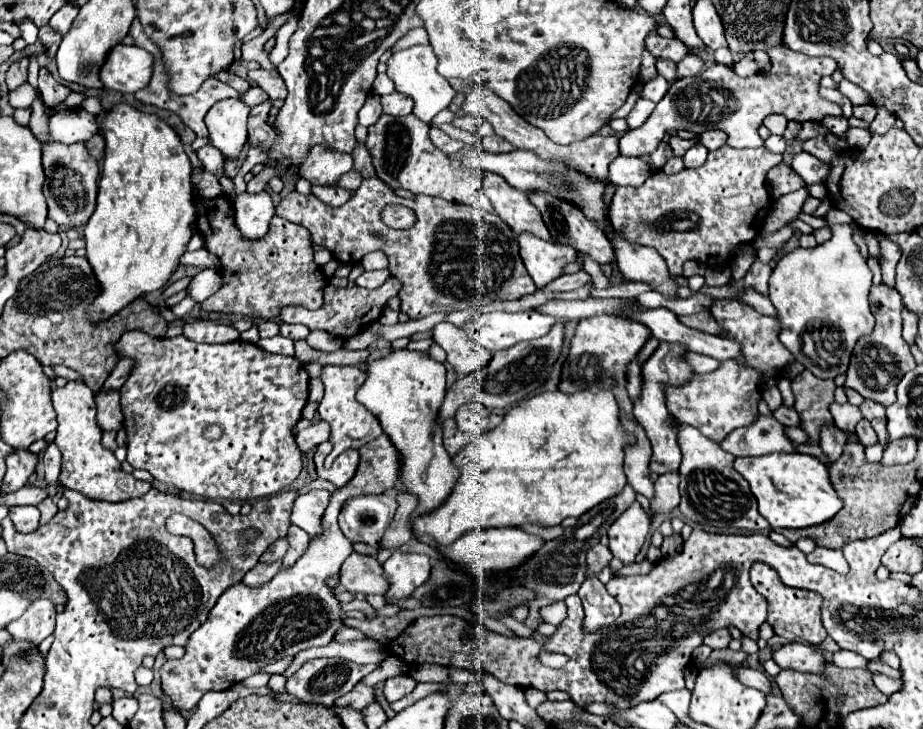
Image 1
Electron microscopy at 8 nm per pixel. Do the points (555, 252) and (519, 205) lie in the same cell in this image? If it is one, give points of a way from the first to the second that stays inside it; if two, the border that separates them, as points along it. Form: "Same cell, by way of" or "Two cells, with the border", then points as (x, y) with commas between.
Two cells, with the border (517, 235), (520, 235), (521, 233), (530, 233), (534, 234), (534, 236), (537, 236), (538, 238), (553, 241)

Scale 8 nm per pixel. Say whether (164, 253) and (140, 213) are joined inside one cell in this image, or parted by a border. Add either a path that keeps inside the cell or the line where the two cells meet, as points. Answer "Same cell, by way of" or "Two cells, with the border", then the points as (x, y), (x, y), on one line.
Same cell, by way of (171, 246)

